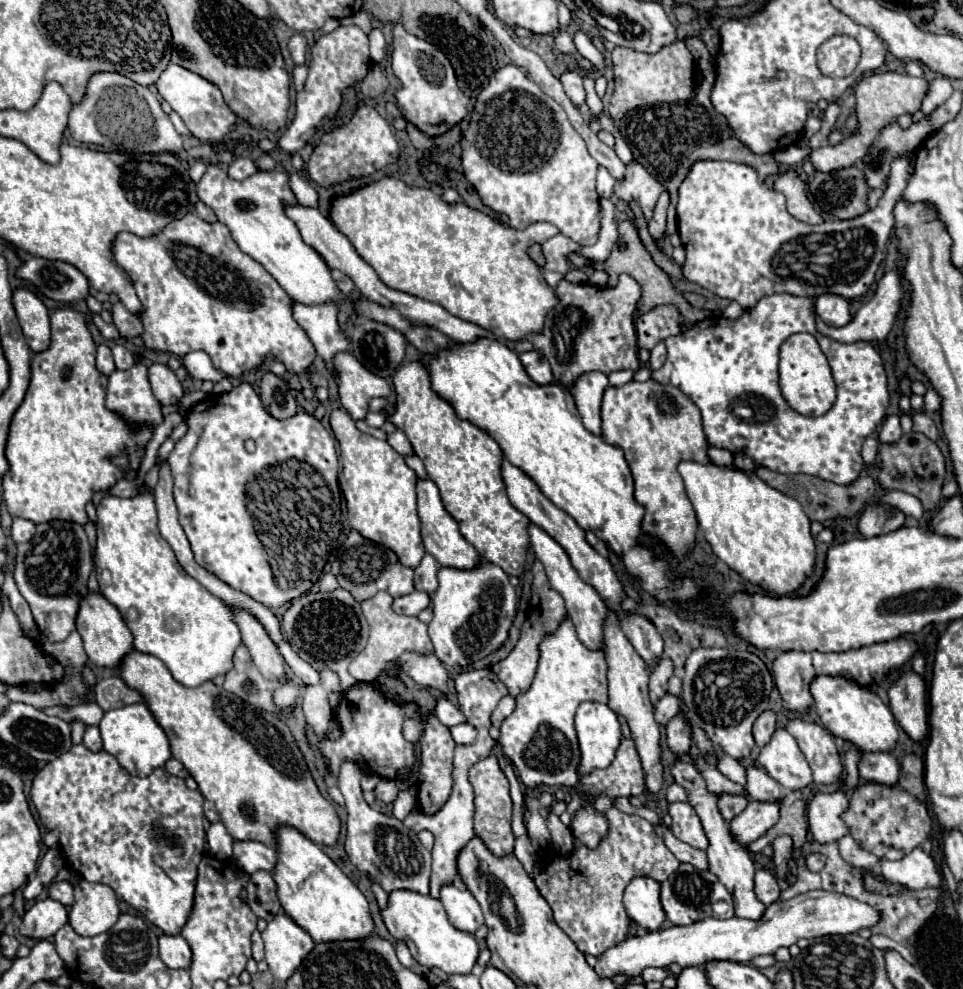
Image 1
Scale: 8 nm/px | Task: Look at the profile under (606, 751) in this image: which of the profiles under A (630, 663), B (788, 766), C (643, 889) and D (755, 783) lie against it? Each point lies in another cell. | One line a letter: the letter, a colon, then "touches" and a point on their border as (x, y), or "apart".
A: touches (612, 709)
B: apart
C: apart
D: apart

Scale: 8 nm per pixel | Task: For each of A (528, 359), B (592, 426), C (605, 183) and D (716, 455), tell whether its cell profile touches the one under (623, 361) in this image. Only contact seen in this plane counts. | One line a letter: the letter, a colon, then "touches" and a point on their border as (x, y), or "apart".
A: touches (547, 361)
B: touches (589, 372)
C: apart
D: apart

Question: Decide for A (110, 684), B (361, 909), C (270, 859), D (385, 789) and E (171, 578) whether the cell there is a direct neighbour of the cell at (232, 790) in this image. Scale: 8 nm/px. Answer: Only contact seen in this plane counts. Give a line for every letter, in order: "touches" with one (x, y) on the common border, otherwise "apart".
A: touches (132, 687)
B: touches (297, 831)
C: touches (257, 841)
D: apart
E: touches (169, 670)

